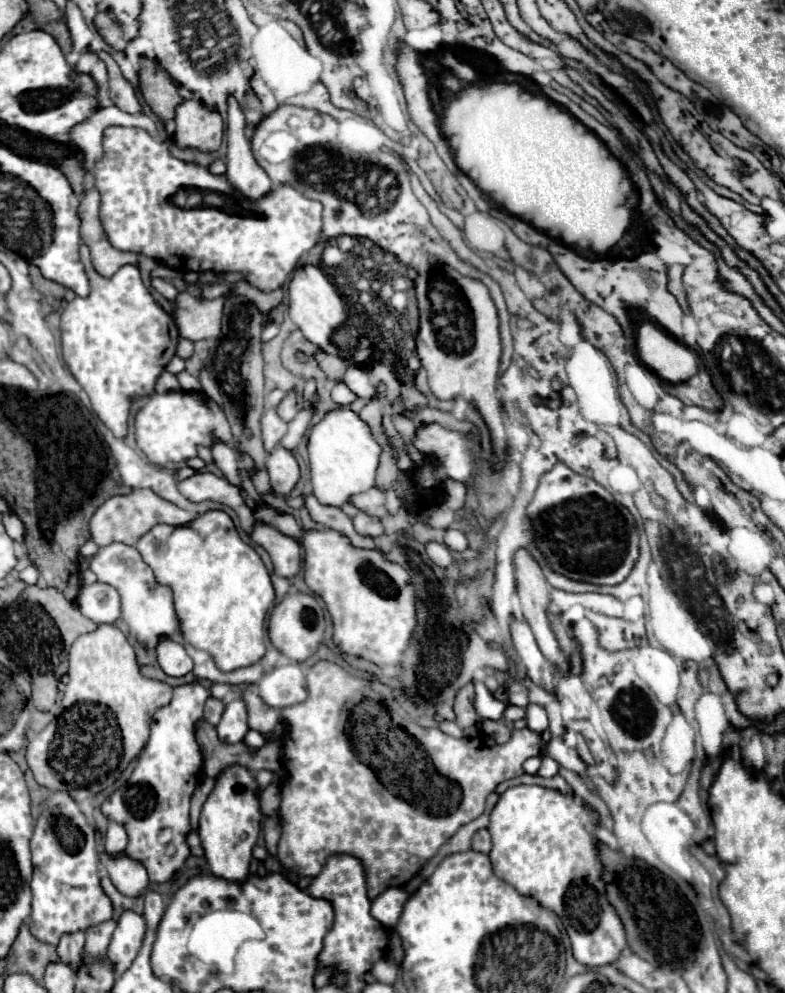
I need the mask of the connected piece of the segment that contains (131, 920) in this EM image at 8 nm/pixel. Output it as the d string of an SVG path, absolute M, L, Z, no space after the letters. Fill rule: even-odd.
M130 910L122 912L108 948L108 958L116 964L118 972L124 972L130 966L130 962L138 956L144 932L146 932L146 920L142 914Z

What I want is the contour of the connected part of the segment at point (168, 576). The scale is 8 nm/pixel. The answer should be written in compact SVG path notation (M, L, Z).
M206 512L186 526L158 524L138 540L136 548L140 550L144 562L154 570L158 582L170 586L174 592L174 606L180 618L182 642L208 652L222 672L250 666L266 654L264 620L268 610L274 606L274 588L262 558L252 546L242 542L234 528L234 522L226 512Z

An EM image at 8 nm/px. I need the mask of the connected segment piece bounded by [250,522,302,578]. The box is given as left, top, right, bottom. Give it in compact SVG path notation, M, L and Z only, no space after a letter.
M256 522L250 538L260 544L270 556L274 564L274 572L284 578L294 578L302 566L302 556L300 556L300 544L298 540L284 536L270 524L260 524Z

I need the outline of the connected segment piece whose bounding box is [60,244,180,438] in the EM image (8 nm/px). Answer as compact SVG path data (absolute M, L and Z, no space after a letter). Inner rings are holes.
M86 244L80 246L80 258L86 266L92 292L88 298L74 298L72 302L68 302L62 312L62 354L70 372L90 396L92 408L98 418L114 432L116 438L124 438L128 432L130 396L148 396L154 392L154 384L160 372L176 354L176 344L180 336L174 316L154 302L152 294L142 284L140 270L136 266L124 266L112 278L104 278L94 270Z

